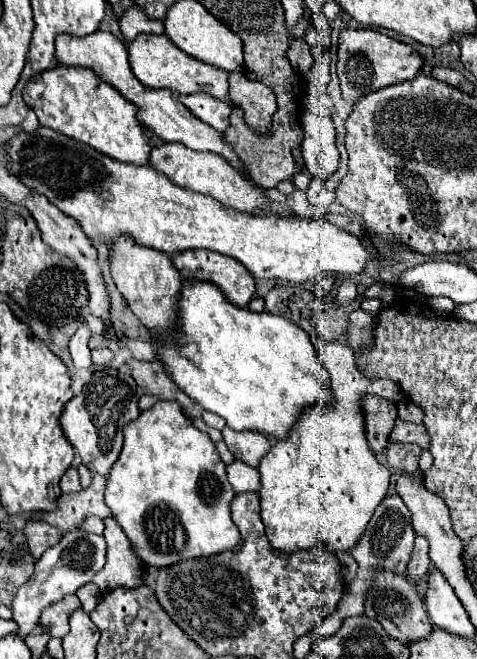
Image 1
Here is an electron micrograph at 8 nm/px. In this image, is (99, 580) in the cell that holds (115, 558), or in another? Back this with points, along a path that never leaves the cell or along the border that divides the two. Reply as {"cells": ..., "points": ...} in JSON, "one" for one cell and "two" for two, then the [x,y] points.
{"cells":"one","points":[[110,569]]}

